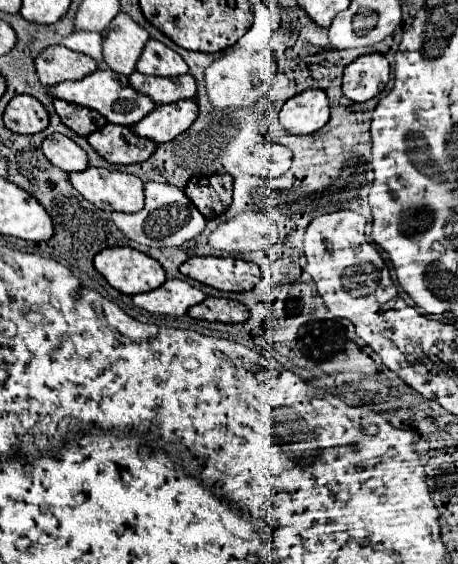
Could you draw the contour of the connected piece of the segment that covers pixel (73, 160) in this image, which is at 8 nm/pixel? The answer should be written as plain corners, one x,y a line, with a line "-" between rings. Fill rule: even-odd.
61,133
49,135
43,141
43,153
55,167
59,167
65,173
87,169
87,153

